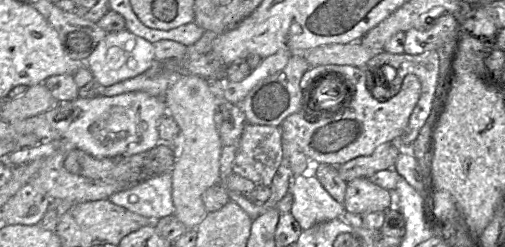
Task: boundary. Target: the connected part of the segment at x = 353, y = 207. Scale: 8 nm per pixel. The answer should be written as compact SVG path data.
M368 178L347 182L343 206L353 213L387 211L394 206L394 191L372 183Z

